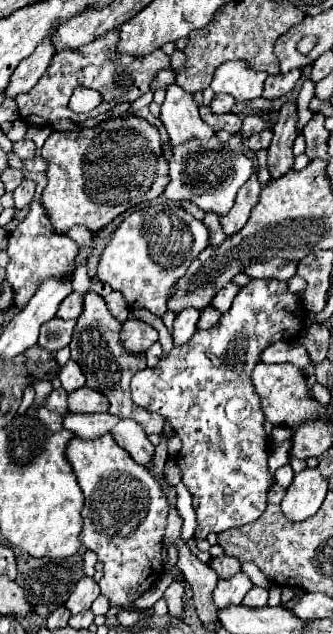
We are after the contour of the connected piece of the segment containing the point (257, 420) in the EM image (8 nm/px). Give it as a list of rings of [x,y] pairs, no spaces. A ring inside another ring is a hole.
[[[251,279],[239,289],[235,303],[221,315],[219,323],[207,331],[195,331],[193,339],[183,347],[173,347],[153,369],[143,369],[131,379],[133,403],[163,415],[175,433],[181,437],[183,447],[175,461],[183,473],[183,483],[193,497],[193,509],[197,513],[195,539],[205,539],[209,533],[221,533],[231,527],[243,527],[259,519],[267,507],[267,491],[275,483],[267,469],[269,439],[263,429],[265,415],[261,399],[255,395],[251,383],[251,371],[261,361],[265,347],[277,341],[295,341],[305,331],[307,311],[297,295],[287,289],[279,279]]]

